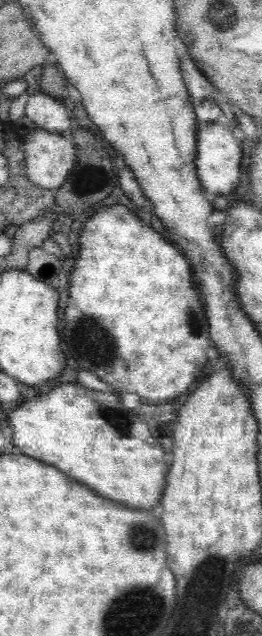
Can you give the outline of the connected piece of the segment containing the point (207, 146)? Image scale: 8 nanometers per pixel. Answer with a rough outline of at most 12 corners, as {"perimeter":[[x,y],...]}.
{"perimeter":[[197,122],[195,174],[211,197],[239,184],[242,147],[216,122]]}

